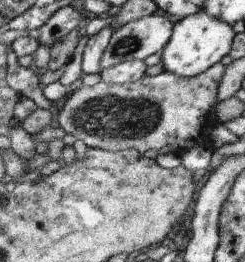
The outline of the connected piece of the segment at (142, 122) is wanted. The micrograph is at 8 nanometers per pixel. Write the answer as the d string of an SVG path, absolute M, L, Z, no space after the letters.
M221 62L196 77L182 77L174 72L146 76L142 81L118 85L101 81L95 86L73 86L60 106L60 126L76 135L89 148L113 152L150 149L182 152L204 145L212 127L210 113L216 107L216 91L226 66Z

